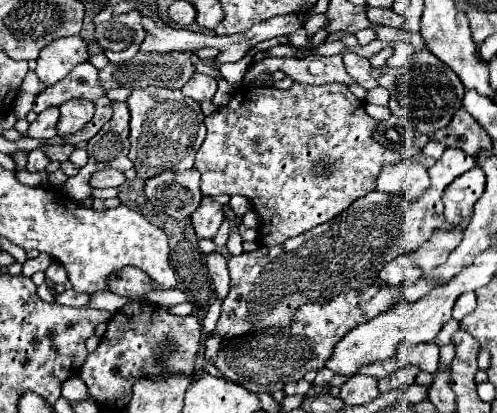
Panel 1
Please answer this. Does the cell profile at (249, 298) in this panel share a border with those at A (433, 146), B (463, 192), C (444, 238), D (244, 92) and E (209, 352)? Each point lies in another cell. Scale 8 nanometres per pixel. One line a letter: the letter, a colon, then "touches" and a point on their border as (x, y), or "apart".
A: touches (442, 153)
B: touches (443, 192)
C: touches (429, 237)
D: touches (319, 224)
E: touches (220, 336)

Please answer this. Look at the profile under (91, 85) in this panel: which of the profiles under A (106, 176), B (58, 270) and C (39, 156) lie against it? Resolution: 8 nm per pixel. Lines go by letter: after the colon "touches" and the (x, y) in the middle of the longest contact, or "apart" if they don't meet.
A: apart
B: apart
C: apart

